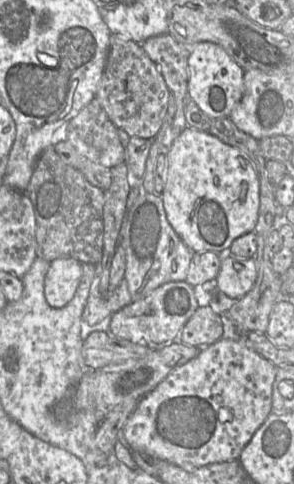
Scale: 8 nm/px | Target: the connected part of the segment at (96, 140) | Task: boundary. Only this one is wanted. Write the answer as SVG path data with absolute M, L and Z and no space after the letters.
M95 98L67 123L65 140L72 145L79 155L108 169L125 161L126 146L121 142L119 129L111 122Z

